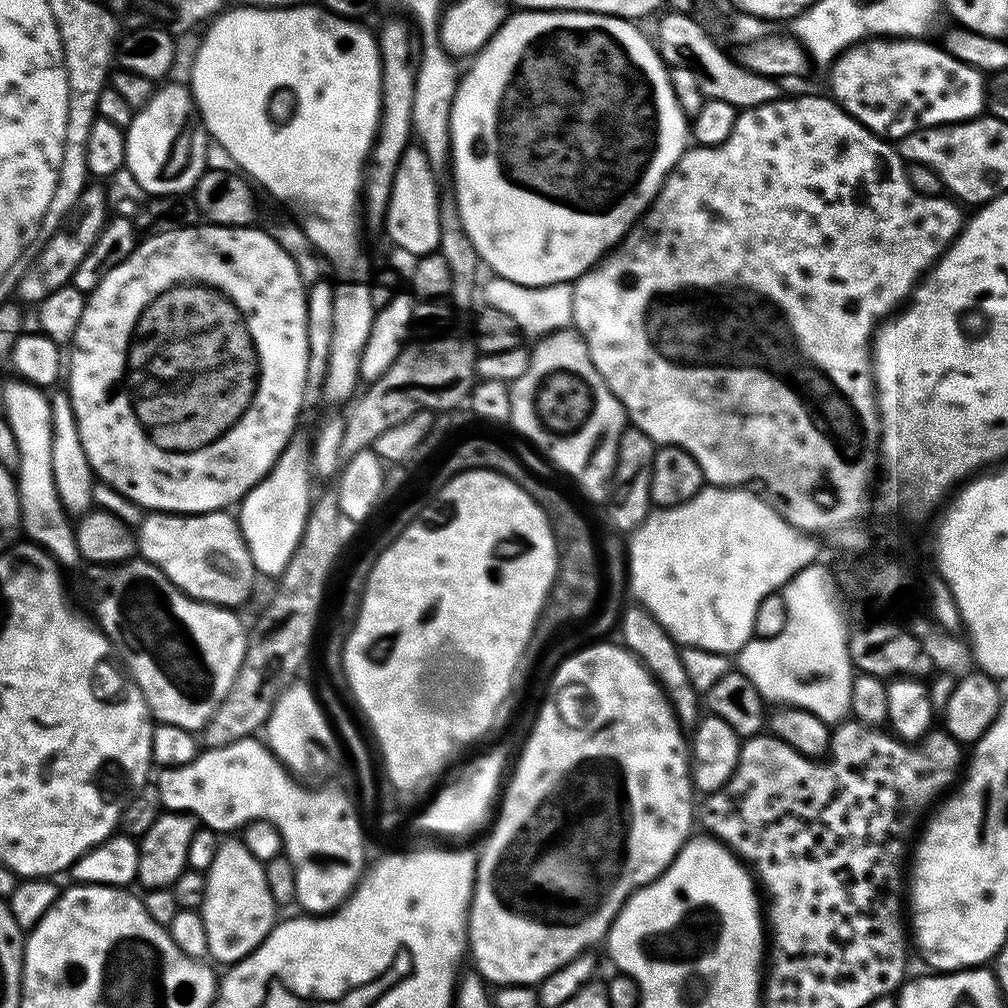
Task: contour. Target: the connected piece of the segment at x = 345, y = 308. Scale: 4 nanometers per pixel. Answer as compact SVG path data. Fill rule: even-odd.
M339 282L334 288L334 338L330 342L330 358L328 369L324 375L323 399L344 400L353 399L357 391L356 383L361 383L360 355L366 349L370 338L372 320L377 309L370 302L369 282ZM356 388L356 389L355 389ZM353 391L353 392L352 392Z

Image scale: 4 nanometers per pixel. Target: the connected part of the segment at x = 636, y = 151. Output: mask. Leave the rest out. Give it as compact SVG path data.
M520 10L509 15L504 24L493 34L492 38L474 56L472 69L460 77L460 87L456 89L456 97L452 103L452 155L450 157L450 172L456 175L456 208L460 211L460 220L464 223L464 232L472 243L471 251L479 256L485 265L492 267L495 275L506 278L510 282L518 282L526 286L544 288L547 284L566 284L574 282L582 273L587 272L599 261L605 252L616 247L623 240L633 224L643 216L651 205L652 200L664 185L664 178L676 167L680 157L684 155L690 144L690 120L680 108L678 98L674 98L674 90L670 86L669 69L666 67L663 56L660 55L657 45L652 44L639 32L637 25L631 20L623 20L617 16L603 16L593 12L529 12Z

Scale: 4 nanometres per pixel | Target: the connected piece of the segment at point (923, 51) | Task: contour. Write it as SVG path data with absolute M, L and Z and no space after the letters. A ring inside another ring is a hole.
M872 38L869 39L867 43L858 43L855 46L849 48L847 51L840 53L840 55L837 56L836 59L830 64L830 70L832 70L832 92L830 91L831 99L835 101L835 103L837 100L837 102L840 103L837 105L839 105L843 111L847 112L849 116L853 116L855 120L860 121L861 124L866 125L868 128L872 129L873 132L879 134L881 137L887 138L892 142L899 141L900 137L908 136L911 132L917 132L919 128L934 128L945 123L947 120L952 122L963 122L979 117L981 113L983 113L980 111L985 111L986 108L986 100L984 97L986 92L986 80L983 80L985 77L982 75L981 70L977 67L972 67L971 64L965 64L964 62L960 61L958 57L952 56L950 52L945 51L943 47L938 46L938 48L935 48L934 45L927 44L927 42L928 40L924 38ZM920 71L924 71L924 76L926 79L928 79L929 86L932 88L937 88L937 90L940 92L952 92L955 90L956 84L960 84L962 91L973 92L976 97L974 97L972 101L964 100L960 105L956 105L948 104L948 100L944 96L923 96L923 94L920 93L919 86L916 85L916 75L918 75ZM875 100L877 106L880 108L872 108L872 103L874 103Z

